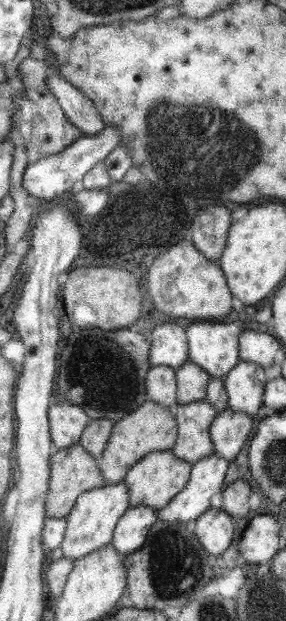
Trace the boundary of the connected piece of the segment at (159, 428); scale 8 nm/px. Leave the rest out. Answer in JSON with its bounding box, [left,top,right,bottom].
[97,402,178,485]

